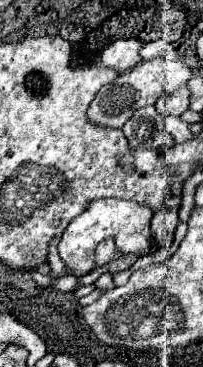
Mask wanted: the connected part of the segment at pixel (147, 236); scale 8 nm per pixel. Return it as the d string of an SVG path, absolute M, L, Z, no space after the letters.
M118 198L94 200L84 210L84 214L76 216L76 220L72 220L68 224L68 228L64 230L62 240L58 244L58 254L64 260L64 264L72 268L74 274L82 276L94 268L94 248L106 238L112 238L124 254L148 252L150 240L152 240L150 218L152 218L150 208L144 208L142 204L136 204L130 200L118 200Z

